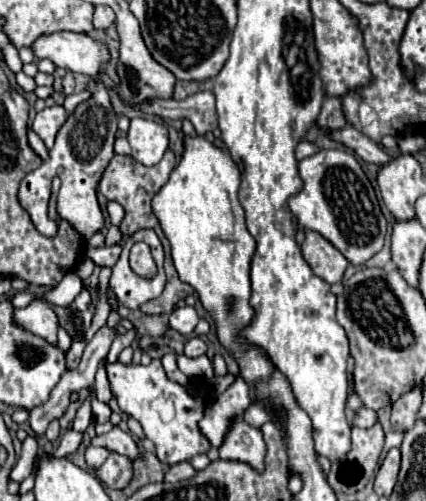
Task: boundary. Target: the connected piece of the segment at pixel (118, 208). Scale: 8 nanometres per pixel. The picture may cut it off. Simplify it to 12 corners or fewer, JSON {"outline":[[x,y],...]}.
{"outline":[[116,201],[108,203],[112,225],[120,225],[124,207]]}

